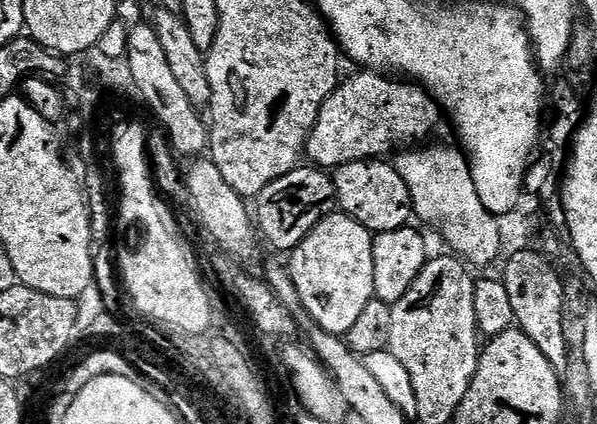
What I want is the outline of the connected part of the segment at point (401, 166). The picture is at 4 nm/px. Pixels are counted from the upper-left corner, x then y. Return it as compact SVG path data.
M430 146L407 148L393 158L395 171L401 180L405 180L405 188L409 188L414 217L432 226L456 250L452 251L468 263L483 266L495 257L499 258L498 220L496 215L488 212L485 204L481 204L481 196L477 196L477 184L473 184L467 155L459 148L450 150L447 146Z

